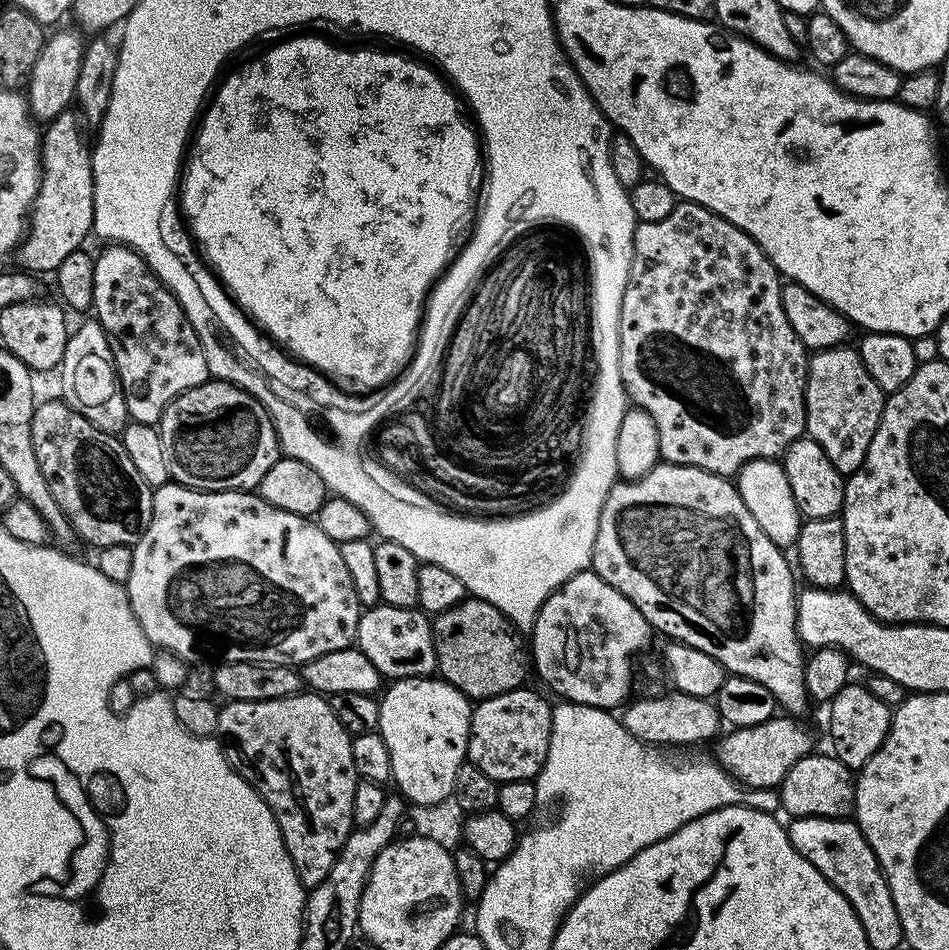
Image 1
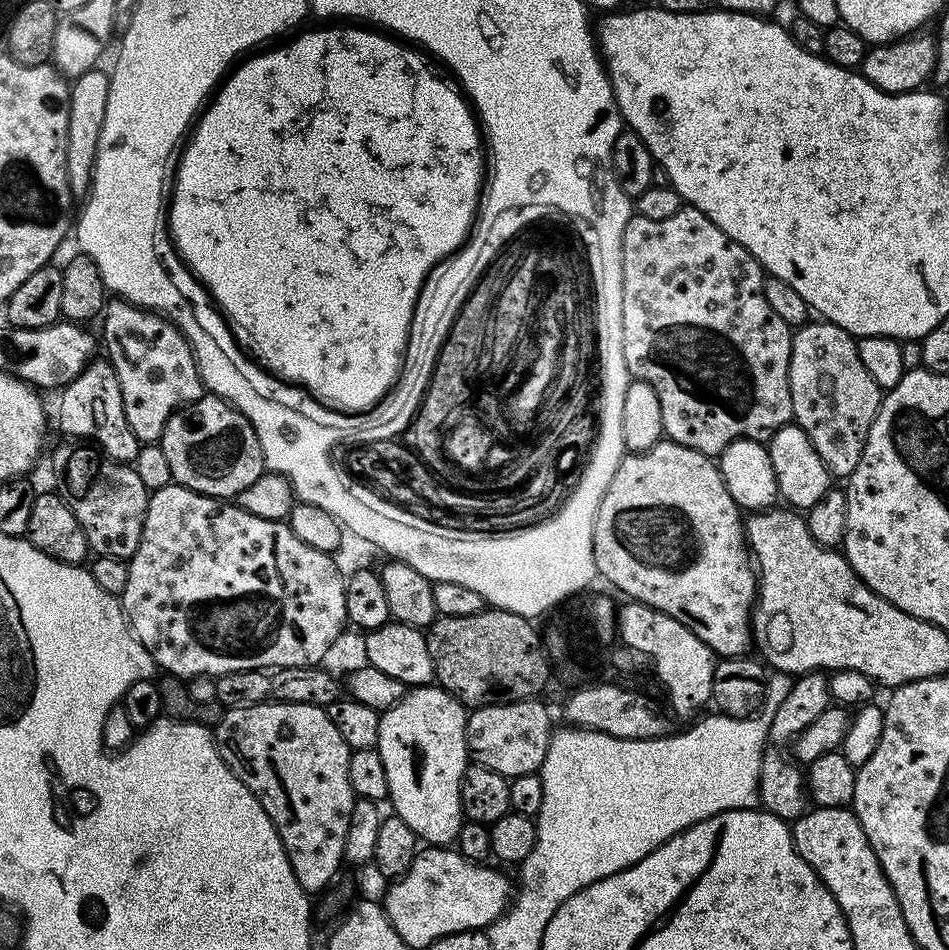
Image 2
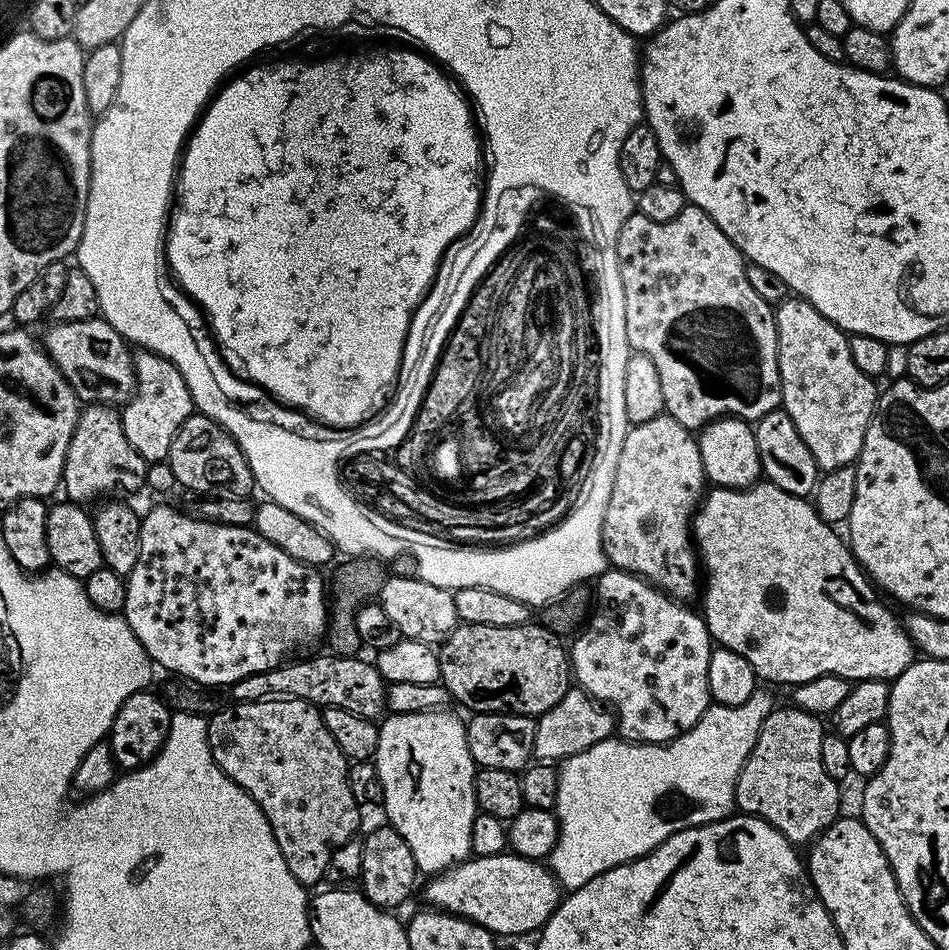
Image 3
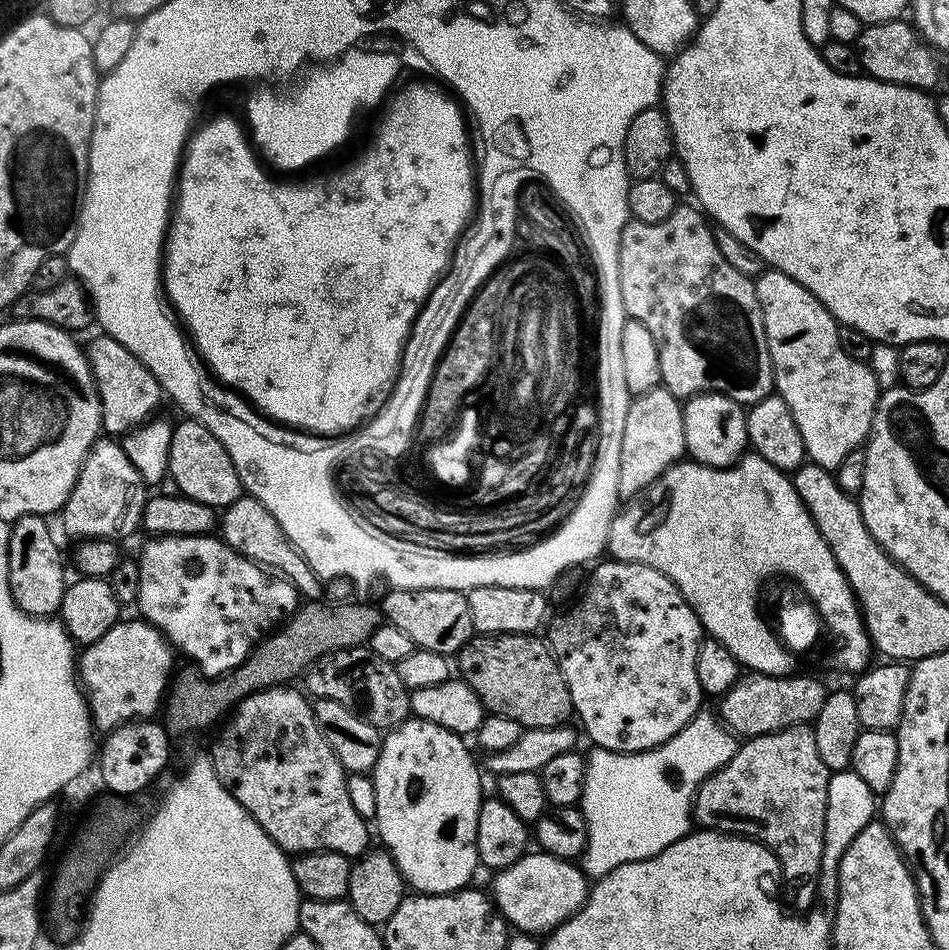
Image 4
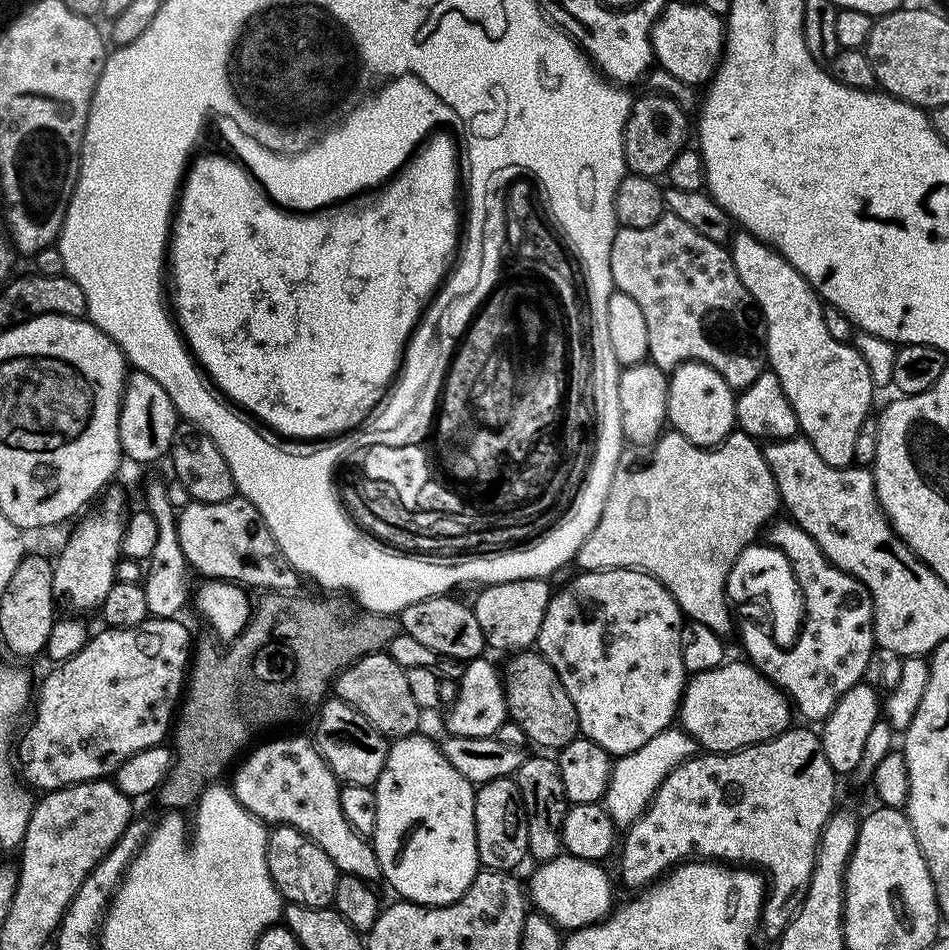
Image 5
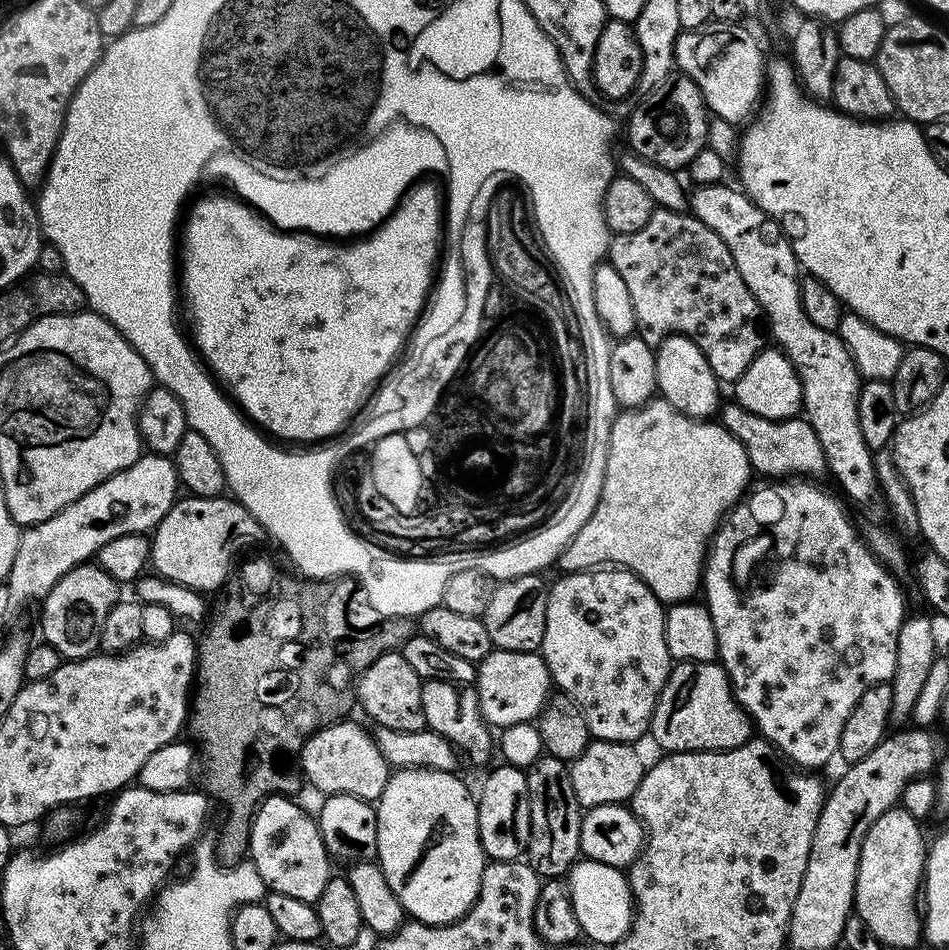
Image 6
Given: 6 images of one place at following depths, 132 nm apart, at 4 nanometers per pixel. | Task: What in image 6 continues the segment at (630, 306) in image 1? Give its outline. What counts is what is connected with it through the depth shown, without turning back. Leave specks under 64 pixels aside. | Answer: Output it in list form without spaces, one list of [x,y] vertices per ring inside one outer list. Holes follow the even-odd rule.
[[[656,208],[650,214],[650,222],[646,222],[646,226],[642,226],[642,230],[634,230],[634,234],[613,235],[611,237],[606,260],[607,263],[614,266],[614,270],[618,270],[618,274],[622,274],[622,282],[626,282],[626,290],[630,290],[630,298],[634,302],[638,335],[647,344],[659,345],[666,336],[689,336],[700,347],[702,354],[706,354],[706,362],[710,362],[716,379],[721,382],[727,382],[727,380],[734,382],[742,374],[746,374],[746,366],[750,366],[750,362],[754,362],[754,358],[761,348],[765,347],[766,336],[764,340],[763,334],[760,333],[762,313],[759,302],[754,298],[754,294],[750,294],[746,282],[742,282],[742,274],[738,274],[738,266],[734,266],[734,257],[730,254],[730,250],[726,250],[726,242],[722,242],[722,238],[718,238],[718,234],[714,234],[714,230],[710,230],[710,226],[703,224],[696,215]]]

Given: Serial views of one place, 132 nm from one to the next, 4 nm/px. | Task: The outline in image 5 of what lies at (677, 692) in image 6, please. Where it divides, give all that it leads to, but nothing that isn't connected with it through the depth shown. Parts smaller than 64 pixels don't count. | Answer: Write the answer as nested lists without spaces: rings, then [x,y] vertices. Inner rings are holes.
[[[729,659],[714,670],[697,672],[685,683],[684,697],[680,699],[678,724],[705,753],[736,752],[739,748],[748,748],[751,744],[772,740],[793,727],[794,705],[789,700],[788,693],[783,692],[774,682],[767,680],[753,664],[748,663],[747,659],[739,659]]]

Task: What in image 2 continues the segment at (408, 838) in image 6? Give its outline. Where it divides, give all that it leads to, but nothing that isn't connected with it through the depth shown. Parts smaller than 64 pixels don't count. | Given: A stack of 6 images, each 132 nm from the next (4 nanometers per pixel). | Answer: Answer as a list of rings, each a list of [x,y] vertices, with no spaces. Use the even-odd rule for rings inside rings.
[[[439,686],[409,687],[403,698],[380,717],[376,747],[386,766],[391,811],[425,845],[451,845],[460,829],[460,787],[462,774],[470,763],[467,725],[465,705]]]

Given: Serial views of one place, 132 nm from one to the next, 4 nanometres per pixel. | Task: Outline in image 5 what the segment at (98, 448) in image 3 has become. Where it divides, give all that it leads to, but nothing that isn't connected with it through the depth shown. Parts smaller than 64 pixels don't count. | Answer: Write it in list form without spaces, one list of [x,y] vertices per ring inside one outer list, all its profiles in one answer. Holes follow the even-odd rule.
[[[109,487],[103,493],[104,509],[97,516],[85,515],[85,520],[69,534],[64,549],[54,556],[54,598],[63,611],[64,608],[68,611],[65,613],[84,614],[80,612],[99,609],[117,581],[116,563],[122,558],[122,534],[128,525],[130,507],[124,501],[123,490],[116,487]]]

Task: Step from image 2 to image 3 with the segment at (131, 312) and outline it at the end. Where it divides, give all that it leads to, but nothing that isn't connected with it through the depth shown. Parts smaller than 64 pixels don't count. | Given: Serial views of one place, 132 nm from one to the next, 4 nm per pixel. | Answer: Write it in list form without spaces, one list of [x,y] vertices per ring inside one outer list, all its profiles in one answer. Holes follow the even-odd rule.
[[[143,350],[133,351],[132,365],[136,388],[120,412],[122,430],[126,430],[130,446],[138,450],[143,460],[147,460],[149,464],[159,464],[167,461],[170,446],[174,442],[174,434],[178,434],[182,422],[186,422],[186,418],[194,415],[190,386],[186,386],[186,378],[182,378],[178,366],[162,358],[162,354]]]

